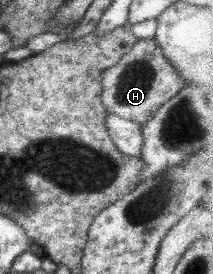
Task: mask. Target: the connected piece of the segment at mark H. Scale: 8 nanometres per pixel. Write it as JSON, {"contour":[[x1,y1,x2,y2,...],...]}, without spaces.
{"contour":[[146,38,136,39,134,45,113,66,103,71,100,85,100,102,108,114,142,126,160,105,174,97,186,83,164,57,158,42,154,38]]}

